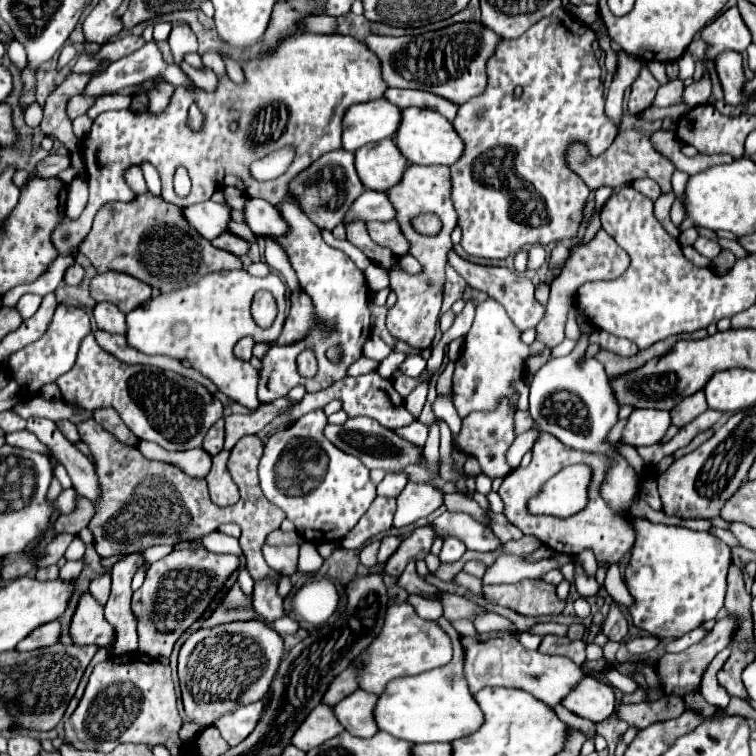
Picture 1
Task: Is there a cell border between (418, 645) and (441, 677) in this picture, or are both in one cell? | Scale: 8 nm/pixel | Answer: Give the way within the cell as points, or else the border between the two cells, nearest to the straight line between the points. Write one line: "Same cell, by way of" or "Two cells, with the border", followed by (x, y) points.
Two cells, with the border (379, 697), (386, 691), (388, 684), (396, 678), (417, 676), (418, 674), (446, 666), (446, 664), (452, 661), (453, 643), (451, 637), (436, 622)

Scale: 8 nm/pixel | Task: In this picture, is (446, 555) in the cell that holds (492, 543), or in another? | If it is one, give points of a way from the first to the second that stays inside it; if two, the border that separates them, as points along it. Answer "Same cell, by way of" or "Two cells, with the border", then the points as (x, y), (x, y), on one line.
Two cells, with the border (443, 539), (449, 537), (456, 537), (458, 538), (458, 540), (461, 540), (466, 545), (467, 551)

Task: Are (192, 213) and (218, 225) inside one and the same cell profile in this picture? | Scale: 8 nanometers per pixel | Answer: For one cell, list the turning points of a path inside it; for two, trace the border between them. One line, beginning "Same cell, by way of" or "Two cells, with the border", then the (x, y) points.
Same cell, by way of (205, 219)

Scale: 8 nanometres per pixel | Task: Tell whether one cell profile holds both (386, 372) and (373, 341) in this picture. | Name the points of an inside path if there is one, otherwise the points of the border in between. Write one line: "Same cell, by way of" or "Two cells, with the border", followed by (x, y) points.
Two cells, with the border (380, 362), (383, 361), (393, 351), (393, 349)

